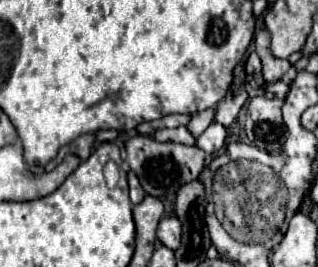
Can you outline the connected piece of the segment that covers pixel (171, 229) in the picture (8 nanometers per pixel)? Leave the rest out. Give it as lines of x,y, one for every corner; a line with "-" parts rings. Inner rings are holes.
163,217
157,227
157,239
169,247
177,249
181,245
181,223
177,217

